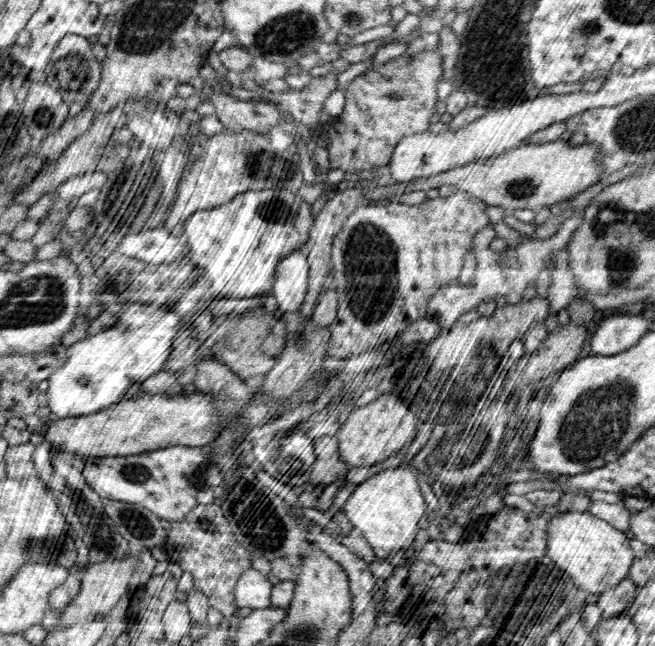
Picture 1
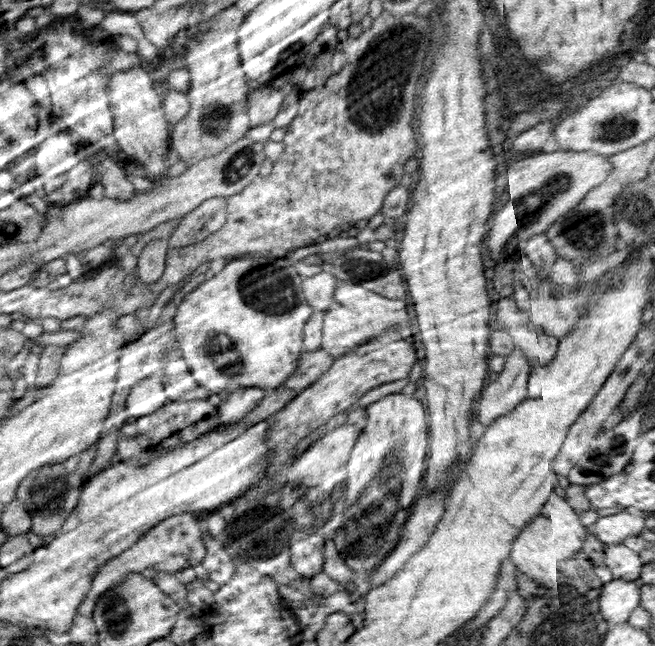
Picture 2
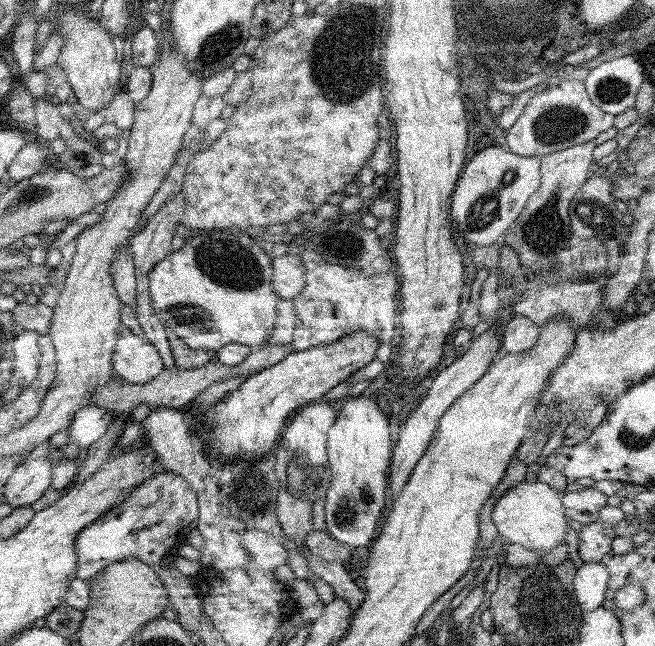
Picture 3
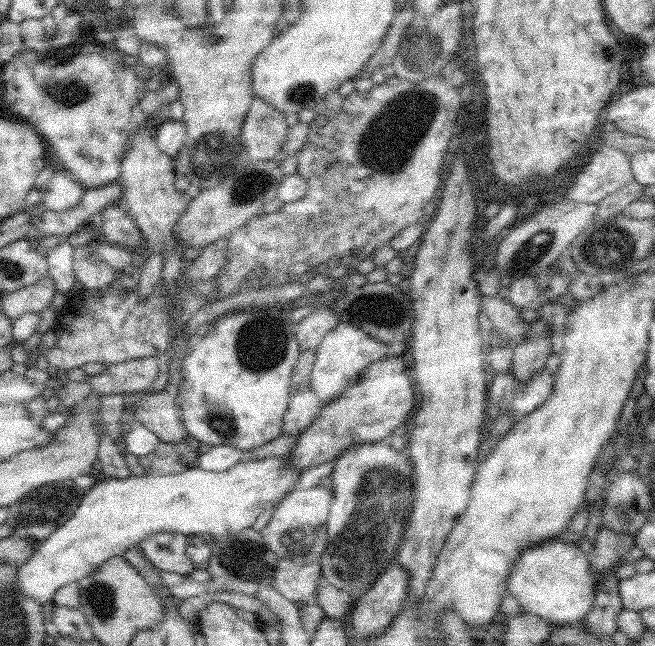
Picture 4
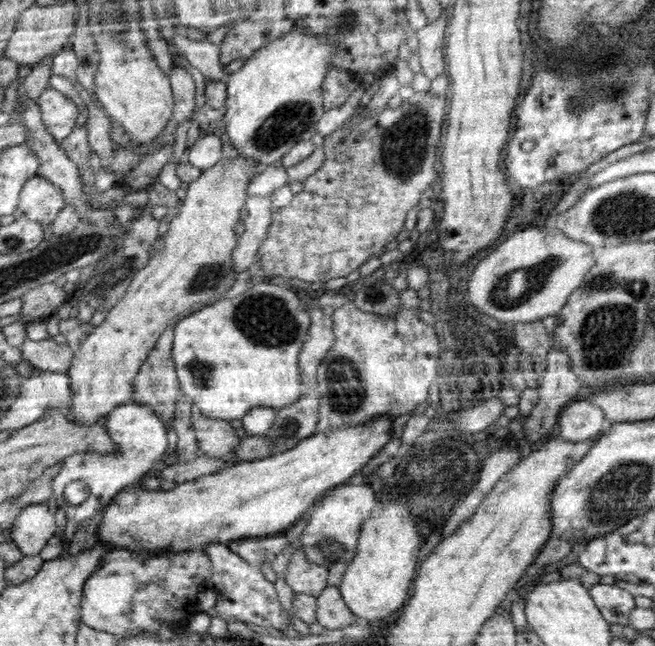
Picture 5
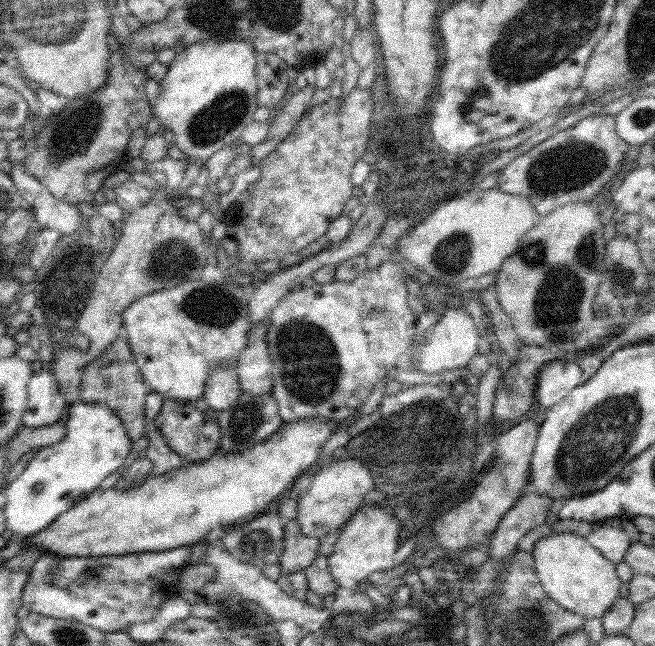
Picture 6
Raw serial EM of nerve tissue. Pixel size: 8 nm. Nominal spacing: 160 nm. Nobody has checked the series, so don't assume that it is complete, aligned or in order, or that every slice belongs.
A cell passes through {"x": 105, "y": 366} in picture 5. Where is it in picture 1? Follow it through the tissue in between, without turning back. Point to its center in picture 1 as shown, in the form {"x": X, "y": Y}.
{"x": 248, "y": 160}

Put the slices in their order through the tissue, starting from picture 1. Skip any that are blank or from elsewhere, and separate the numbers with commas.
1, 6, 5, 3, 2, 4

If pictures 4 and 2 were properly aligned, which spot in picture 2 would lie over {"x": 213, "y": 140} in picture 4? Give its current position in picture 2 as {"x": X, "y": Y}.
{"x": 213, "y": 105}

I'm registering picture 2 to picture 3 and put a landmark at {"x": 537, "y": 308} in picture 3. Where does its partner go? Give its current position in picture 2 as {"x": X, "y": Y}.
{"x": 569, "y": 331}

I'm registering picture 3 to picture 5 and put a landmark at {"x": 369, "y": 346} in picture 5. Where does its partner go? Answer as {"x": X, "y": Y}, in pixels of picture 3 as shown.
{"x": 336, "y": 288}

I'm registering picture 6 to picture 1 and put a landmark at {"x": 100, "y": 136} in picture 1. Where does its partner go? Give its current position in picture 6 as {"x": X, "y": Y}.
{"x": 29, "y": 244}

